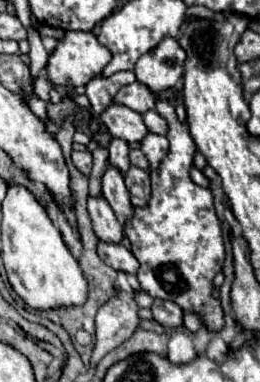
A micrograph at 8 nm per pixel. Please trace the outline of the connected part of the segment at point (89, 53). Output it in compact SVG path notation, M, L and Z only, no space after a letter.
M65 31L45 65L55 87L77 87L91 81L111 61L107 47L99 45L93 33Z

